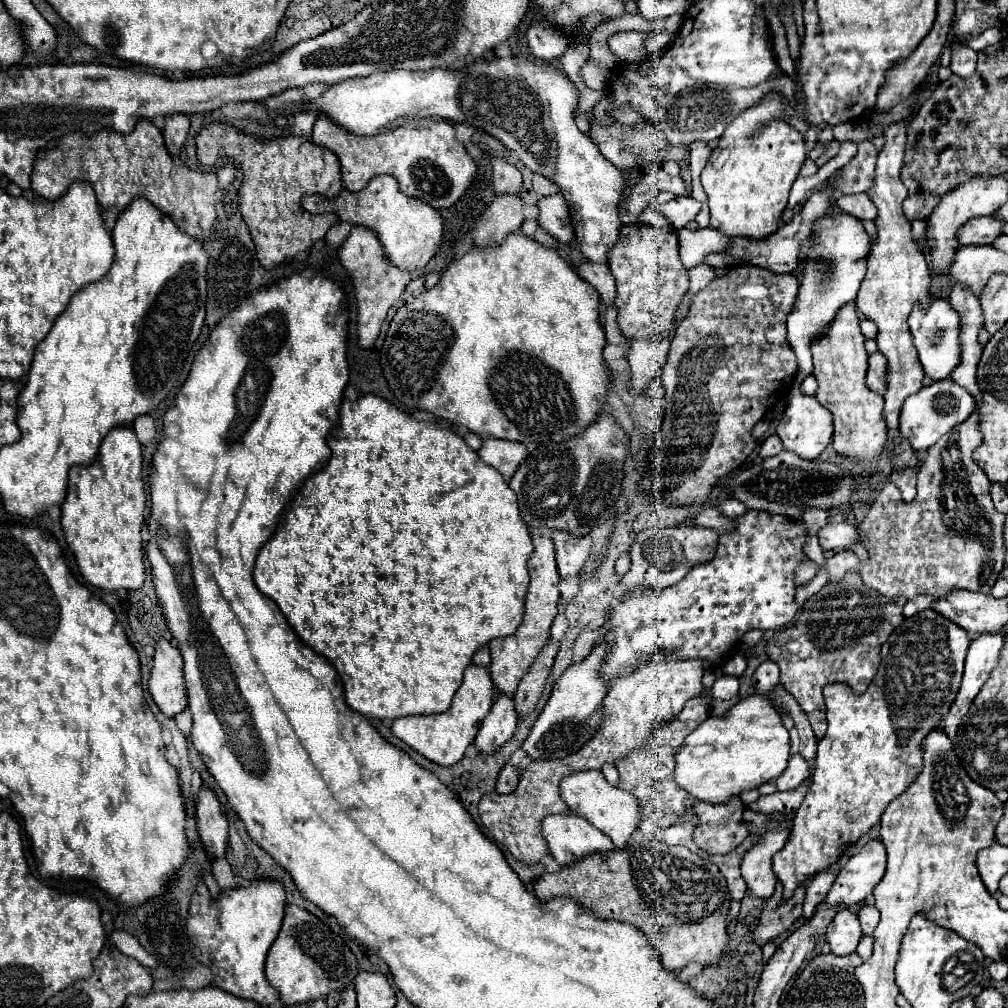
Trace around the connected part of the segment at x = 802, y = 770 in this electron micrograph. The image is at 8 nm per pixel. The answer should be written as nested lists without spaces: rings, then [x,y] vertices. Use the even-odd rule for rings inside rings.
[[[796,753],[790,757],[786,771],[776,779],[776,789],[778,791],[790,791],[790,789],[798,787],[810,775],[812,775],[812,765],[800,753]]]

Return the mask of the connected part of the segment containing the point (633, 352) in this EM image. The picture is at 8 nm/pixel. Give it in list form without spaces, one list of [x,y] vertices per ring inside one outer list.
[[[634,339],[632,341],[628,361],[632,367],[632,389],[634,391],[644,393],[648,381],[660,373],[668,347],[670,347],[670,339],[662,339],[662,341]]]

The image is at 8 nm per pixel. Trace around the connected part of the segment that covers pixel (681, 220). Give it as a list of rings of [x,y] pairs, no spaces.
[[[676,197],[660,207],[660,213],[670,221],[674,229],[686,227],[690,221],[696,219],[698,211],[700,211],[700,203],[694,201],[692,197]]]

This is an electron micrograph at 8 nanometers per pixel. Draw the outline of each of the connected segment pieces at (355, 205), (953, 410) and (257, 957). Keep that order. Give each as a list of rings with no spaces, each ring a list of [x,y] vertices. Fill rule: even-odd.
[[[390,175],[374,177],[362,191],[350,193],[342,191],[336,199],[326,199],[320,195],[308,195],[302,199],[302,207],[310,213],[336,213],[340,221],[346,221],[350,225],[362,225],[368,227],[376,237],[380,237],[380,243],[384,247],[386,259],[394,267],[400,267],[404,271],[418,271],[422,269],[436,253],[442,241],[442,217],[436,209],[422,203],[420,199],[408,197],[400,193],[398,181]]]
[[[952,379],[934,381],[930,387],[922,387],[918,393],[910,395],[900,413],[900,435],[910,441],[914,451],[926,451],[932,447],[944,433],[954,429],[958,423],[964,423],[976,409],[976,399],[972,395],[956,385]]]
[[[256,881],[246,887],[226,889],[214,901],[204,883],[198,885],[188,913],[188,935],[192,947],[200,951],[200,961],[210,967],[216,987],[252,999],[258,1005],[274,1005],[278,991],[264,975],[264,961],[270,945],[274,943],[284,917],[284,887],[280,883]]]

